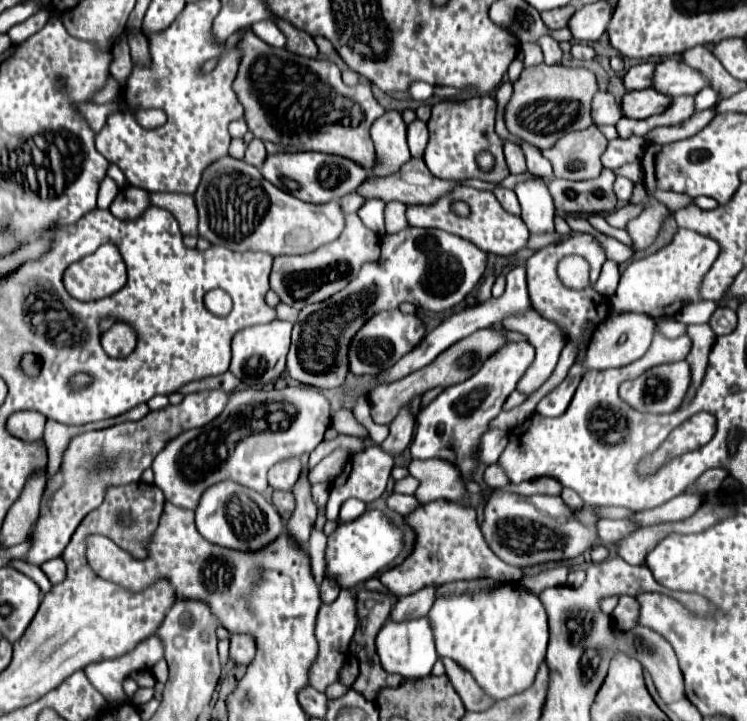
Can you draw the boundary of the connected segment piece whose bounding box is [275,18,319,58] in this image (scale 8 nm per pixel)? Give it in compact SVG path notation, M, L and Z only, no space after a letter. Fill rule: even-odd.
M275 20L275 24L281 28L281 32L285 34L287 38L287 50L293 52L293 54L299 54L299 56L307 56L307 58L317 58L317 46L315 46L315 40L313 36L309 36L307 32L301 32L297 28L293 28L289 22L285 20Z

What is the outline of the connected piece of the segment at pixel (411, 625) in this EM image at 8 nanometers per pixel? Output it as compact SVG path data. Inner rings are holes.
M415 618L407 622L385 622L385 626L375 638L375 646L385 672L401 674L403 678L425 678L437 662L435 640L427 618Z

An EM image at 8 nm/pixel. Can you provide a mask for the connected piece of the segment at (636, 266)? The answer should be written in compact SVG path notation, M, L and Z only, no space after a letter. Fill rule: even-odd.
M679 228L673 242L665 248L661 248L657 254L651 254L641 260L633 260L625 272L621 274L619 288L615 292L615 298L611 298L613 312L643 312L651 318L661 316L675 316L683 306L701 302L699 288L709 272L709 266L719 256L719 244L713 238L701 236L697 232Z

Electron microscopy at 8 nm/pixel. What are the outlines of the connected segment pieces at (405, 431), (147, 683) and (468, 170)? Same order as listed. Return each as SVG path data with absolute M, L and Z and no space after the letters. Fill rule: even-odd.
M403 408L397 418L391 422L391 434L389 438L381 444L385 452L391 452L393 456L399 456L411 442L413 438L413 416L409 414L409 408Z
M142 670L137 674L130 675L140 688L153 688L156 684L156 680L150 671Z
M473 96L463 102L455 100L441 100L433 106L429 126L429 144L425 148L425 164L429 166L431 174L437 178L464 180L476 178L482 181L499 184L509 176L505 156L503 156L503 140L495 132L495 110L497 104L491 96ZM481 150L493 152L497 164L490 172L481 171L477 168L475 156Z

